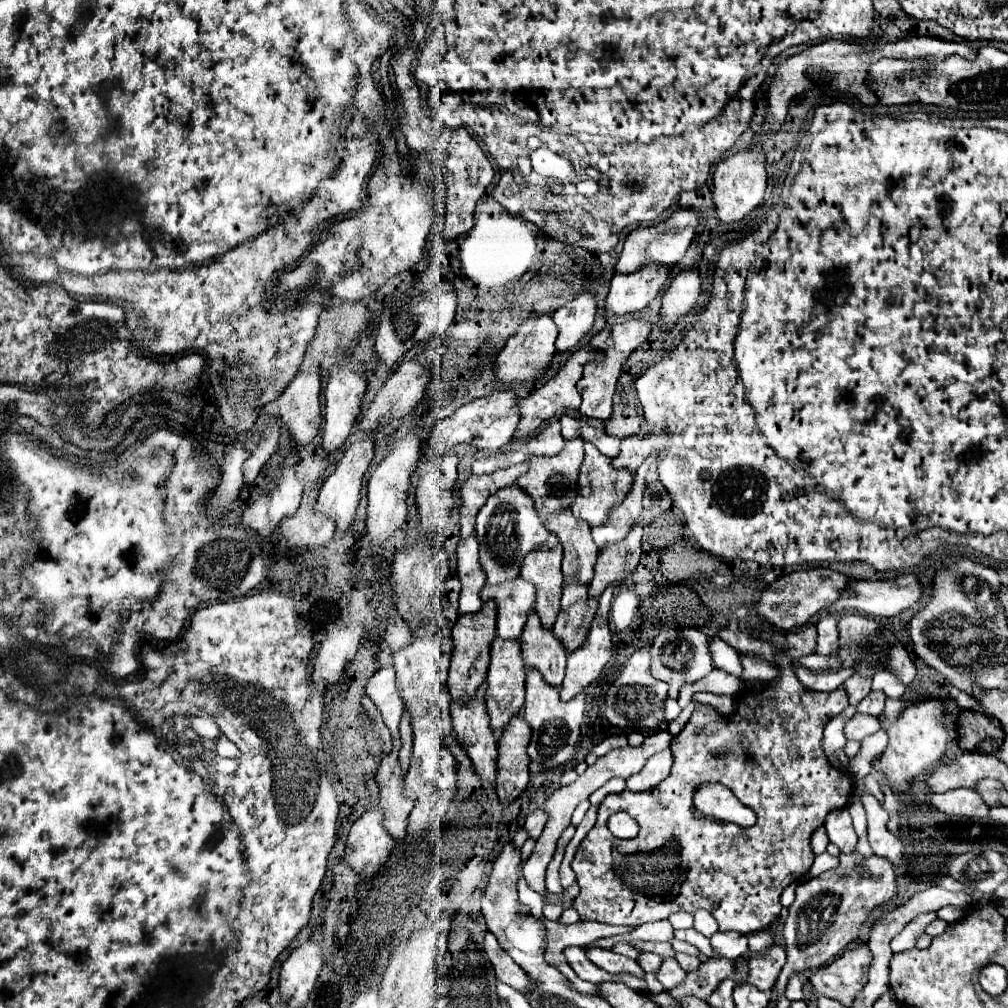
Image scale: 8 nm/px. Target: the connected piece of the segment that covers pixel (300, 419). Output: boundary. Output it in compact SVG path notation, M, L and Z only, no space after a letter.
M314 371L298 373L282 397L266 405L268 415L278 415L296 445L308 445L318 435L320 415L320 375Z

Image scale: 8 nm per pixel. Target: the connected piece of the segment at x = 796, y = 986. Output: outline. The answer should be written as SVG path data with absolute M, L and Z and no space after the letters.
M792 977L792 979L788 981L786 997L788 997L790 1001L798 1001L798 999L804 999L804 997L802 997L802 983L800 983L800 979L798 979L798 977Z

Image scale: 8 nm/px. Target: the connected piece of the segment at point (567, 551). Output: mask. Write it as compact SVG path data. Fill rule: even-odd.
M564 511L564 515L552 515L546 527L558 537L564 551L562 557L564 583L576 579L582 585L590 585L598 557L596 545L592 543L590 537L590 529L584 527L584 523L580 523L578 519L574 519L572 511Z

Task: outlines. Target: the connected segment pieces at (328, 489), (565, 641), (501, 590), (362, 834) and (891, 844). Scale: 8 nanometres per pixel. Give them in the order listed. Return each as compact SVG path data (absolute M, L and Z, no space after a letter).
M370 439L352 443L346 449L344 457L338 461L336 471L324 481L324 485L320 489L320 495L318 495L318 501L316 501L316 509L336 523L336 533L334 533L336 539L340 539L348 531L348 527L352 525L352 521L354 521L354 513L356 513L356 507L358 507L358 501L360 501L362 479L364 479L366 469L372 463L372 457L374 457L374 445L372 445Z
M568 583L564 587L560 611L552 627L552 633L566 649L566 655L572 655L576 649L584 645L596 609L598 599L590 599L586 587L576 587L576 583Z
M514 579L502 583L500 587L486 585L480 593L482 601L496 601L496 637L500 639L518 639L528 613L534 607L536 591L530 583L522 583L522 579Z
M368 809L350 829L346 839L346 863L364 879L374 877L388 861L396 841L384 831L382 813Z
M864 791L860 795L860 801L868 813L868 839L870 839L872 851L878 857L884 857L894 865L902 865L904 863L904 845L896 835L888 833L888 829L886 829L888 813L882 809L878 799L874 795L870 795L868 791Z

